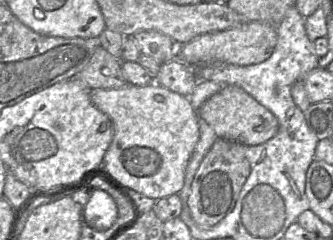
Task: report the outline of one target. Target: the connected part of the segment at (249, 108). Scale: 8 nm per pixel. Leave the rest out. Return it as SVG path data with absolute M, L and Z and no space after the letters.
M225 85L212 95L200 108L201 117L220 138L243 145L260 145L274 137L279 130L276 116L250 94L235 85Z

